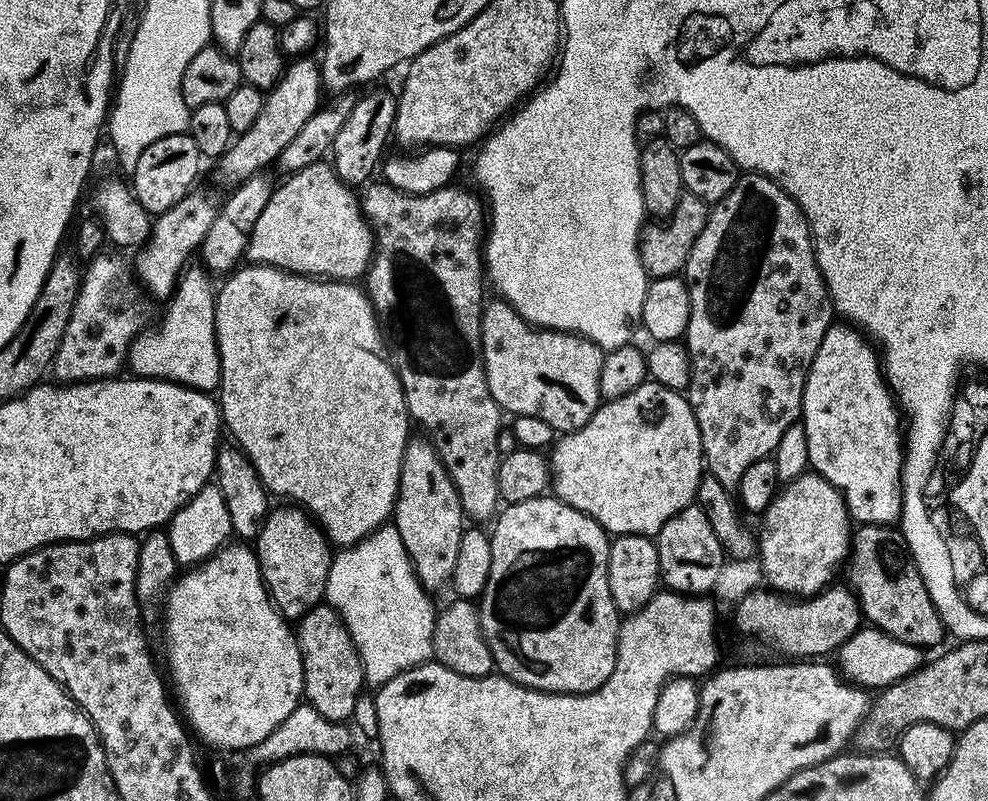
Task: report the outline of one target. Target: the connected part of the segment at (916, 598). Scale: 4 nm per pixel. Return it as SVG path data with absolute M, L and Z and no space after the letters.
M887 524L859 525L852 533L846 572L847 568L847 583L859 599L863 619L871 627L881 628L907 644L919 644L925 650L931 650L946 636L938 610L908 554L903 532Z

